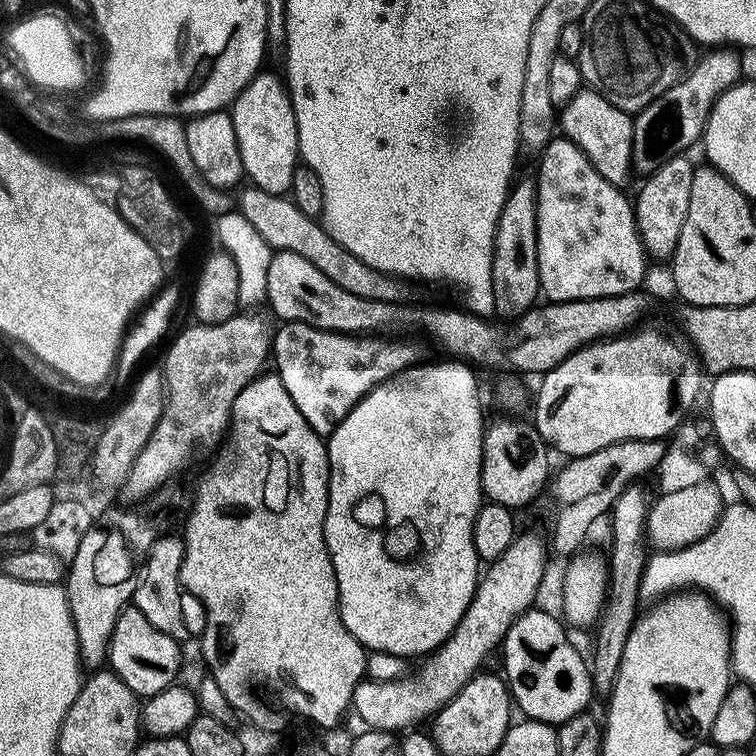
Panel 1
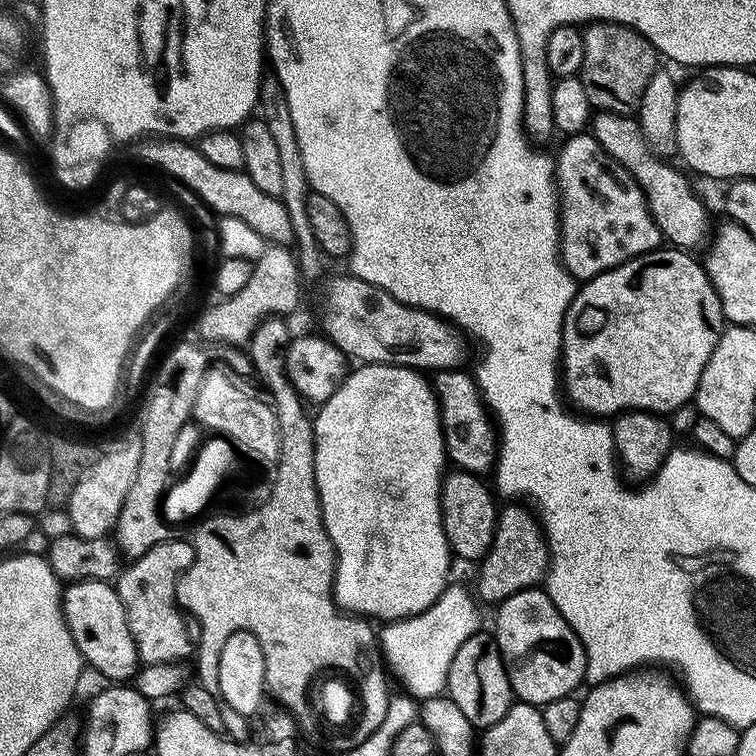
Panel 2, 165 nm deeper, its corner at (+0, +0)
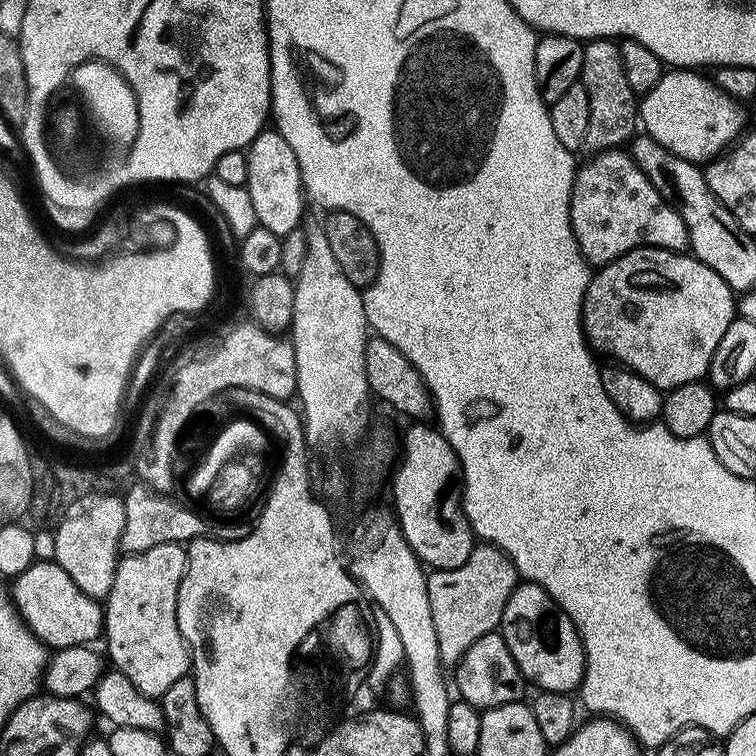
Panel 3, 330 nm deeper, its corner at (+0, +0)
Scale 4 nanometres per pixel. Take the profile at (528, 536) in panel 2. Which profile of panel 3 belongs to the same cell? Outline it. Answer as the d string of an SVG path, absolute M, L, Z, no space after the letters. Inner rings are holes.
M480 542L462 566L433 571L426 583L441 661L455 666L478 638L499 629L506 602L517 586L518 573L501 548L491 542Z

